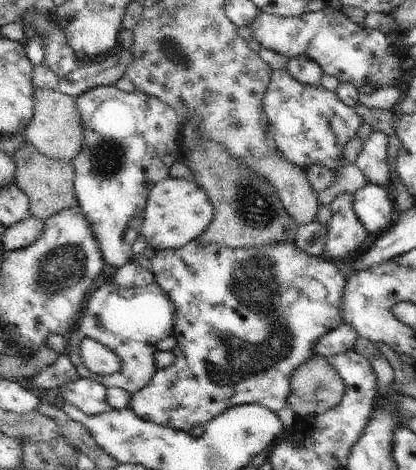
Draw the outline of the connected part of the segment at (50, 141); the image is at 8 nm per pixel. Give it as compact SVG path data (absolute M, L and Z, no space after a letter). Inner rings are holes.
M34 88L34 115L24 130L23 138L49 158L72 161L84 144L83 125L76 98L57 89Z

